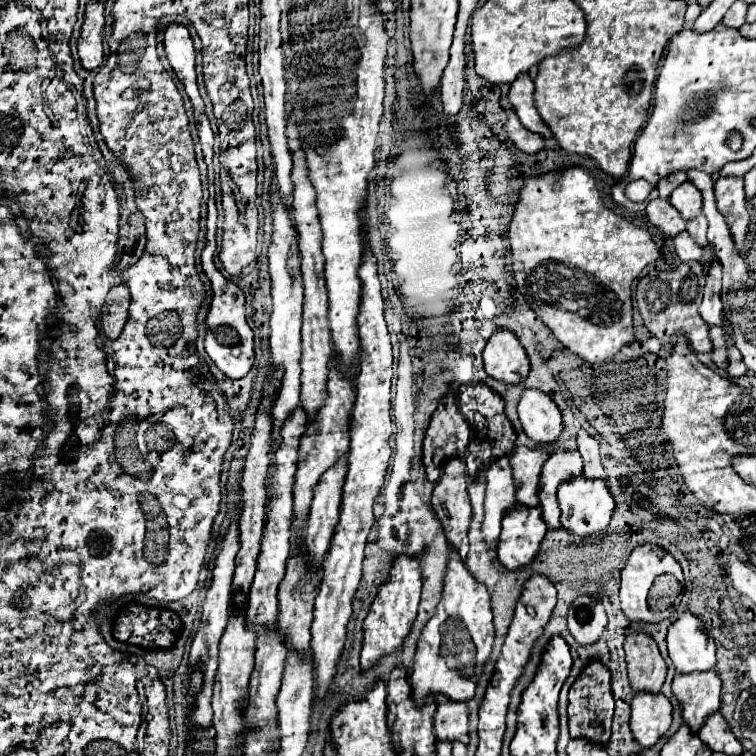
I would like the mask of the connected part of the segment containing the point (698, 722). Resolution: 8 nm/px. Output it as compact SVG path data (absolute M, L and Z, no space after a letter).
M715 670L677 674L673 678L673 694L681 704L683 722L697 734L705 720L719 712L721 680Z

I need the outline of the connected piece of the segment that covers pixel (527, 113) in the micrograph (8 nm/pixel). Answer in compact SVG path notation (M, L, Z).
M521 74L511 84L509 100L511 100L515 112L517 112L521 124L525 128L529 128L531 132L541 134L543 138L553 138L553 132L547 128L547 124L541 120L541 116L537 112L533 92L535 92L535 86L533 86L533 80L529 78L529 74Z

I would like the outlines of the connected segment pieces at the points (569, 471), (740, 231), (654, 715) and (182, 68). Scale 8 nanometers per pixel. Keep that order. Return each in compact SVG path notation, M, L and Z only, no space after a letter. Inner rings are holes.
M555 450L549 460L543 466L541 472L541 492L539 492L539 504L543 510L543 520L545 524L553 530L561 528L559 522L559 504L557 504L557 488L565 482L565 480L573 480L573 476L581 476L583 468L583 460L581 454L577 450L569 452L569 450Z
M719 178L715 180L717 210L727 218L737 252L745 250L745 240L751 226L751 212L745 208L743 178Z
M635 694L631 702L631 732L643 746L651 748L671 726L671 702L663 694Z
M169 24L165 30L163 44L165 44L165 56L177 78L183 82L187 96L197 98L199 90L195 80L195 48L187 28L181 24Z

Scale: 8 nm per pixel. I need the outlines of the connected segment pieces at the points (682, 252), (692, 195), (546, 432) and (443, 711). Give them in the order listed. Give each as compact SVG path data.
M685 230L679 232L679 234L673 238L673 244L675 244L677 256L679 256L683 262L701 260L701 256L703 256L703 248L701 248Z
M689 180L673 190L669 202L681 214L681 218L685 222L689 222L701 214L701 192Z
M539 390L523 392L519 400L519 420L529 440L557 442L563 432L561 412L549 394Z
M439 696L433 726L437 740L469 744L469 710L463 702L449 702L447 698Z

